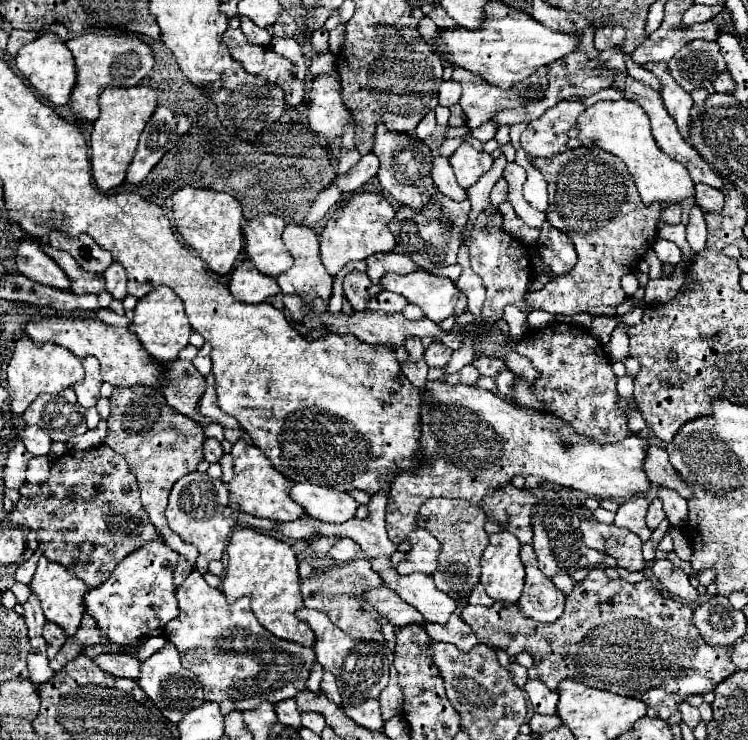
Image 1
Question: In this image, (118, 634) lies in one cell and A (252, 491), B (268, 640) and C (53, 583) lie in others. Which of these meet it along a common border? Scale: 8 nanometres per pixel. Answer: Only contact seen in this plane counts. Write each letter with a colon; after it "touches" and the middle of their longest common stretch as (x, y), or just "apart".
A: apart
B: touches (178, 609)
C: touches (82, 601)

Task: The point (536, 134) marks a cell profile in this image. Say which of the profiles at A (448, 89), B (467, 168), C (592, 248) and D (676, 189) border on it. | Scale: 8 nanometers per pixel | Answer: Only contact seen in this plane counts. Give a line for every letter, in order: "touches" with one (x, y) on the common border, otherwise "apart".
A: apart
B: apart
C: touches (550, 156)
D: touches (579, 115)

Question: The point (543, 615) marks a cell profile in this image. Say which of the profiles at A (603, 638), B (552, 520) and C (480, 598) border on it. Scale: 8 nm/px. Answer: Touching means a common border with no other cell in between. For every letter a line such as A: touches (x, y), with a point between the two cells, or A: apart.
A: touches (538, 620)
B: touches (537, 562)
C: apart

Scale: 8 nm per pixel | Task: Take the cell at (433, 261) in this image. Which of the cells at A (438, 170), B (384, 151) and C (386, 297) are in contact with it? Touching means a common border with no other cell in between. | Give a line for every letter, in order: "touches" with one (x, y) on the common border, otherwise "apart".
A: touches (451, 199)
B: touches (422, 208)
C: apart

